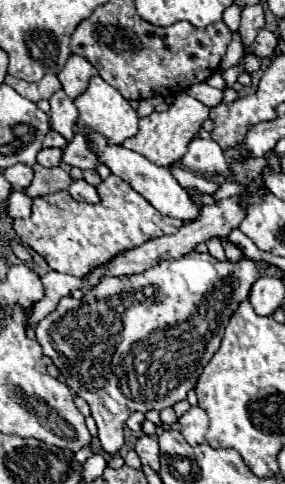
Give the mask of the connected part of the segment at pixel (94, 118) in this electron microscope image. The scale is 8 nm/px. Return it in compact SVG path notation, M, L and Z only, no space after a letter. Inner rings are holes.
M94 76L90 80L88 90L84 94L80 94L74 100L74 104L78 108L78 132L84 136L86 136L86 130L92 130L96 134L102 134L108 140L108 144L122 144L126 138L138 134L140 118L138 118L136 110L128 104L128 100L116 88L112 88L100 76Z

